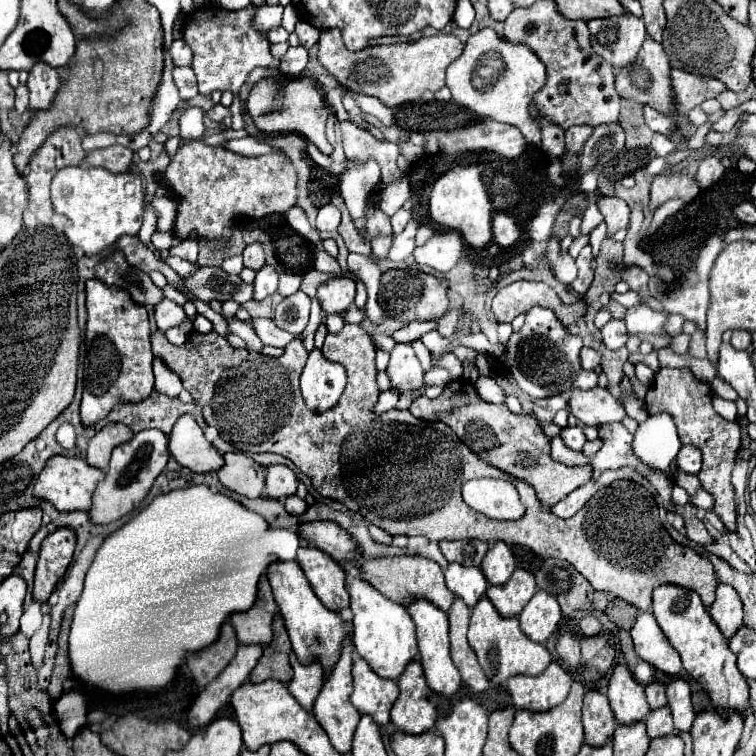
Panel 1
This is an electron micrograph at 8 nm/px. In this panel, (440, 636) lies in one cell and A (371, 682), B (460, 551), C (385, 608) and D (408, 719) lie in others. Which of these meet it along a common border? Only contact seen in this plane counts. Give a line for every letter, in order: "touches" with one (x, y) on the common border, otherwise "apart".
A: apart
B: apart
C: touches (414, 629)
D: touches (424, 677)

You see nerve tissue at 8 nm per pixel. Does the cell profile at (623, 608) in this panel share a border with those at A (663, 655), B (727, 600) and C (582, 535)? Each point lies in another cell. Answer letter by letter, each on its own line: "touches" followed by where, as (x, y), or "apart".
A: touches (634, 620)
B: apart
C: touches (626, 602)

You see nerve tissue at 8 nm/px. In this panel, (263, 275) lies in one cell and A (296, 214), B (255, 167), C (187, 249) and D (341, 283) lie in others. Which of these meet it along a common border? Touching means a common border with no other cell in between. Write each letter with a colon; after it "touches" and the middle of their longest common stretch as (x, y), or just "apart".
A: apart
B: apart
C: apart
D: apart

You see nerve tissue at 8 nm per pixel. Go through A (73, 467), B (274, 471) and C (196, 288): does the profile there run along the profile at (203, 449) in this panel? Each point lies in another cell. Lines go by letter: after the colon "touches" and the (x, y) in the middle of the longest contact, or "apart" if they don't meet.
A: apart
B: apart
C: apart

